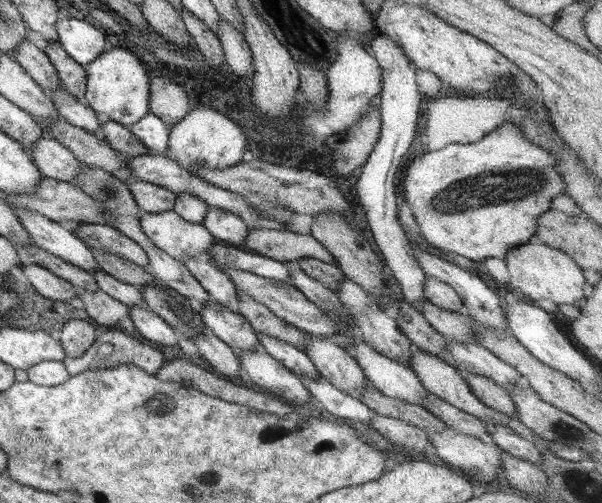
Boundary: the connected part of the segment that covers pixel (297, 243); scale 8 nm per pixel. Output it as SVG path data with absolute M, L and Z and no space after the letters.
M273 226L248 230L242 247L284 263L312 257L337 266L331 252L313 236L279 230Z

